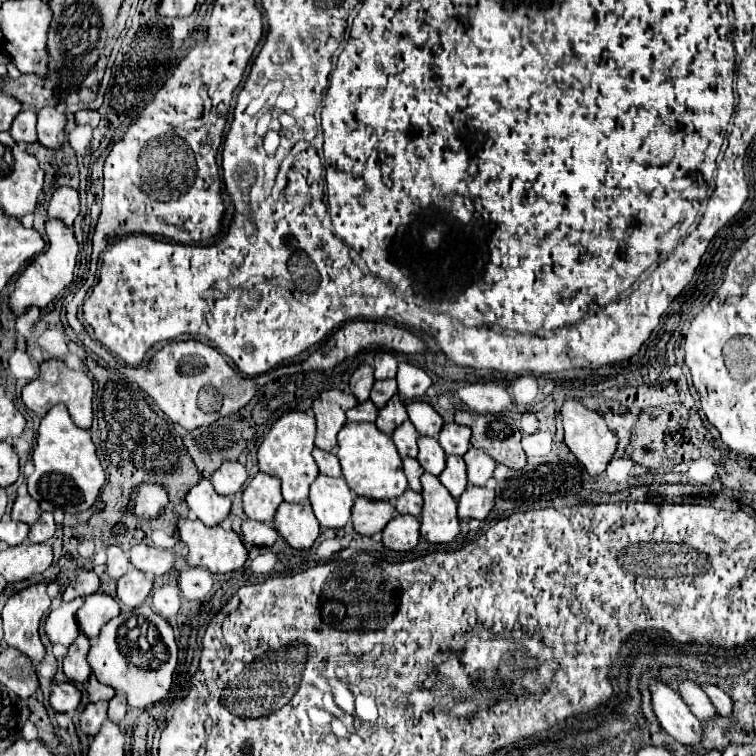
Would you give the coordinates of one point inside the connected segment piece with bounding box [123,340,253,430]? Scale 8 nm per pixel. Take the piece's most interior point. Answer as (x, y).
(180, 378)

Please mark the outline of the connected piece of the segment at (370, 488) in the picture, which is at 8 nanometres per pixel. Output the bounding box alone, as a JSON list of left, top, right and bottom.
[339,422,407,500]

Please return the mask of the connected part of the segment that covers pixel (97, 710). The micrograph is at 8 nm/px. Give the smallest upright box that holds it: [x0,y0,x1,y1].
[79,702,107,736]

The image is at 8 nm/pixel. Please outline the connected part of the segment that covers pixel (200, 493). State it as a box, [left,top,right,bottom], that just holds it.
[187,480,231,526]

